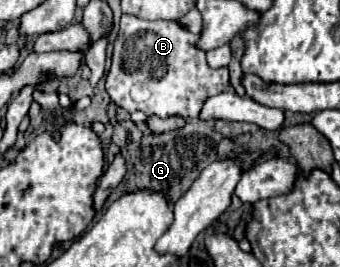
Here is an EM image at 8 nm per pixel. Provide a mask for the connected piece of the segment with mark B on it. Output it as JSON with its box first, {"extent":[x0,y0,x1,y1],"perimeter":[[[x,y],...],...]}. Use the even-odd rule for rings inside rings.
{"extent":[105,17,229,119],"perimeter":[[[123,17],[121,31],[115,39],[113,65],[107,73],[105,87],[111,101],[117,107],[133,111],[143,111],[145,115],[159,115],[161,119],[171,115],[181,117],[199,117],[203,103],[223,93],[229,85],[229,69],[211,69],[205,61],[205,53],[195,49],[199,35],[189,33],[177,21],[157,19],[143,21],[139,17]],[[131,37],[131,55],[125,55],[125,41]]]}

